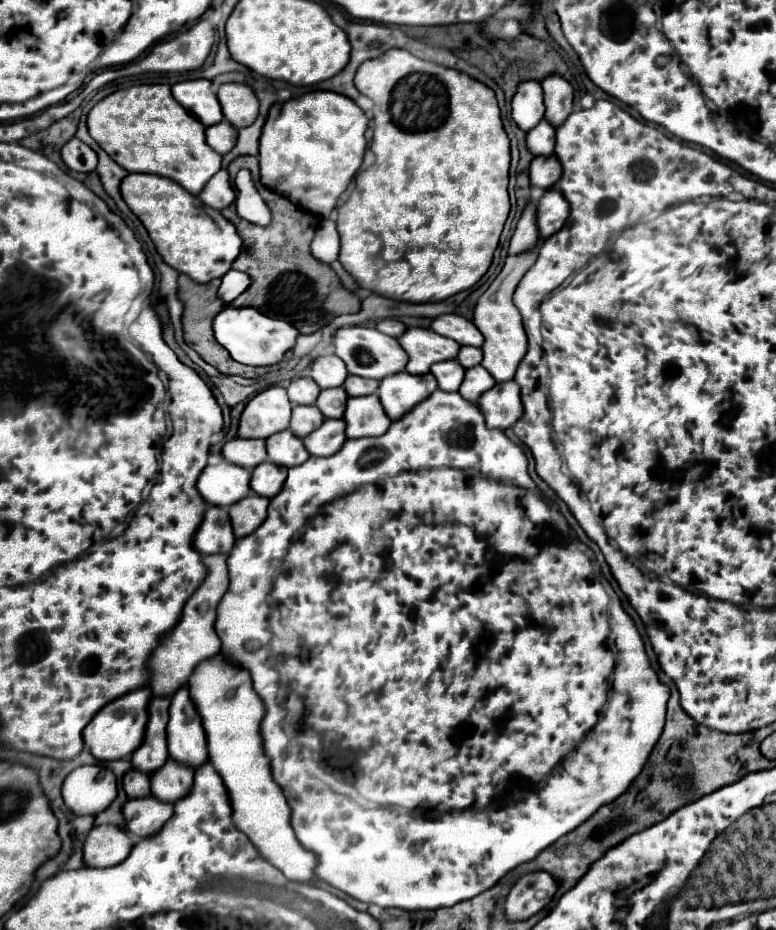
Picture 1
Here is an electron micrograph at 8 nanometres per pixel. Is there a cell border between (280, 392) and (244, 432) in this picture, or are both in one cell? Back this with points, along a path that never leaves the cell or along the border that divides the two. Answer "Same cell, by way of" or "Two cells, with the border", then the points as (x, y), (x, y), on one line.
Same cell, by way of (259, 410)

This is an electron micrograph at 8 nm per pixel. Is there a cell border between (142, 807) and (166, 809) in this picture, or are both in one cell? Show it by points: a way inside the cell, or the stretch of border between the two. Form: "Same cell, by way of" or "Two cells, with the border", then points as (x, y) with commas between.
Same cell, by way of (154, 814)

